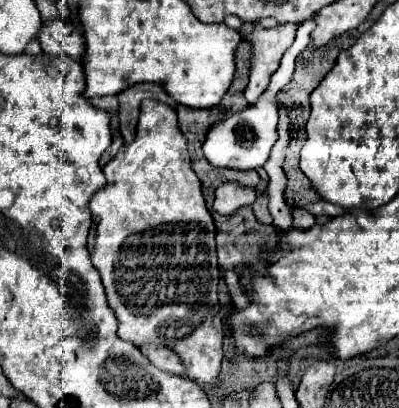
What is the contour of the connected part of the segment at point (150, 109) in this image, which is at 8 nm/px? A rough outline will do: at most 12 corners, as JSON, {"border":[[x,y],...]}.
{"border":[[141,103],[89,253],[119,337],[223,359],[215,223],[177,113]]}

